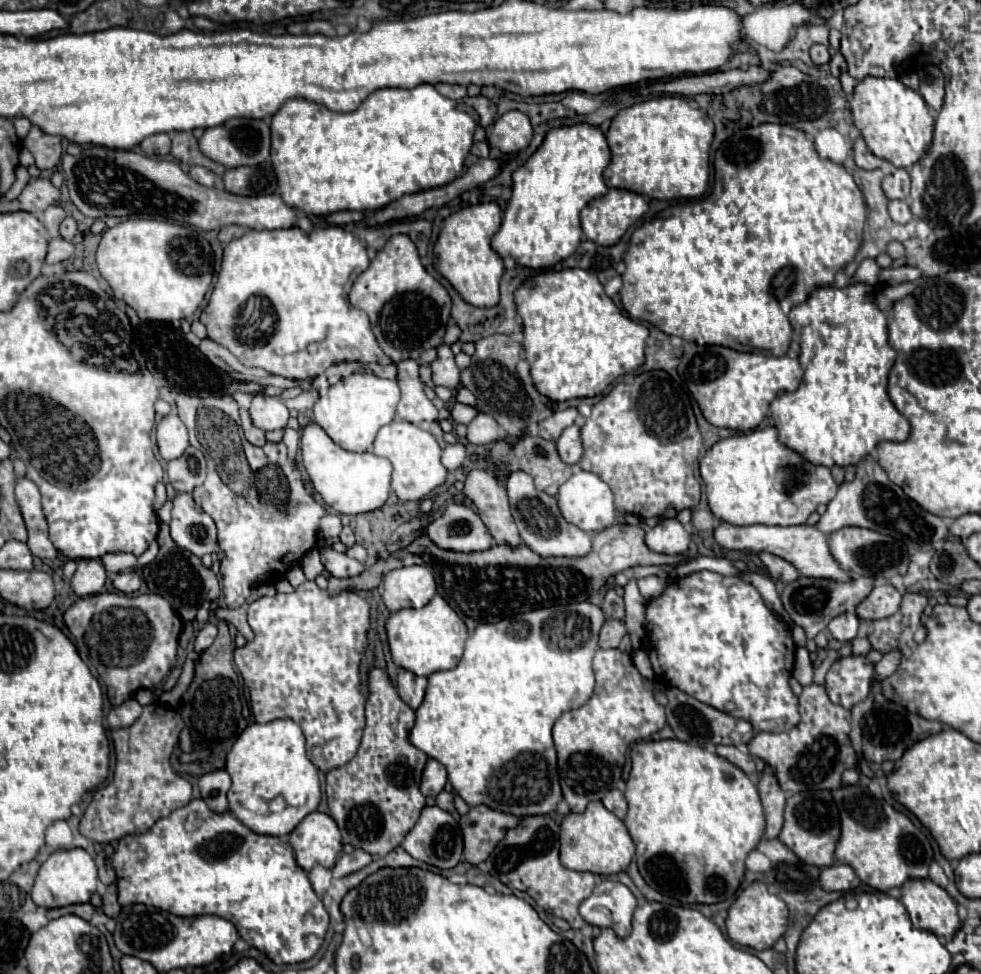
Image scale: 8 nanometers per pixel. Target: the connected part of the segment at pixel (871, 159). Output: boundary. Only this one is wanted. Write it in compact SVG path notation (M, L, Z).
M858 139L856 145L854 145L854 161L858 167L866 169L866 171L872 171L872 169L878 169L882 165L882 159L878 159L874 153L868 151L864 139Z

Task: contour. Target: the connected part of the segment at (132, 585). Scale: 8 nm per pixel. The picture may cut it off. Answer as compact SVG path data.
M120 571L120 573L114 575L112 583L122 593L136 593L142 585L142 579L134 571Z

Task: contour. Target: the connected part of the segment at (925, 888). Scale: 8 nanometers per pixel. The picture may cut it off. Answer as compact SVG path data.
M910 879L900 891L900 901L918 929L932 931L940 939L950 939L960 929L956 901L934 881Z

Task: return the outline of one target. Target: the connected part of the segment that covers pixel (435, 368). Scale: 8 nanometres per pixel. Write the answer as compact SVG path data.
M448 345L438 347L438 357L432 361L430 367L434 385L442 385L448 389L456 389L460 385L460 369L454 363L454 353Z

